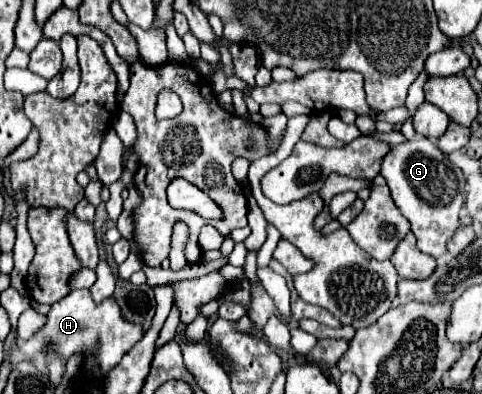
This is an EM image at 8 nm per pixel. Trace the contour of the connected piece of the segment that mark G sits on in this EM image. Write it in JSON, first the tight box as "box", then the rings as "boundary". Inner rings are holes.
{"box":[380,140,466,258],"boundary":[[[406,140],[392,146],[382,162],[380,174],[386,178],[398,210],[408,218],[418,240],[418,248],[432,258],[444,254],[446,242],[460,226],[458,212],[464,202],[466,188],[462,170],[454,162],[450,162],[448,156],[444,156],[440,148],[434,146],[430,140]]]}

